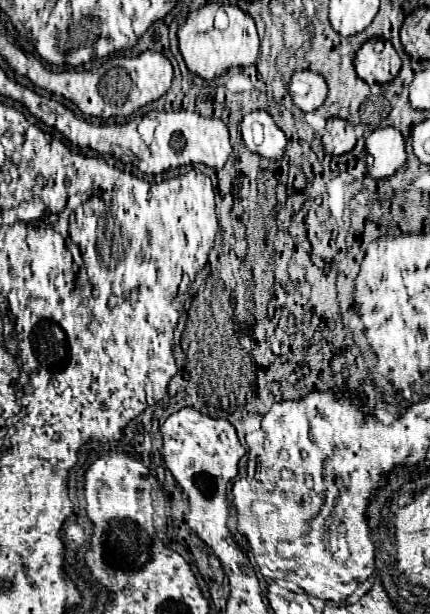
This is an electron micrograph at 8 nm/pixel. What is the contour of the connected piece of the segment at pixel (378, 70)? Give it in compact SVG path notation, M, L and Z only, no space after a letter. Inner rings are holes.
M377 40L365 42L355 56L355 70L367 84L391 82L401 70L401 58L397 56L391 42L385 42L383 52L375 52Z

